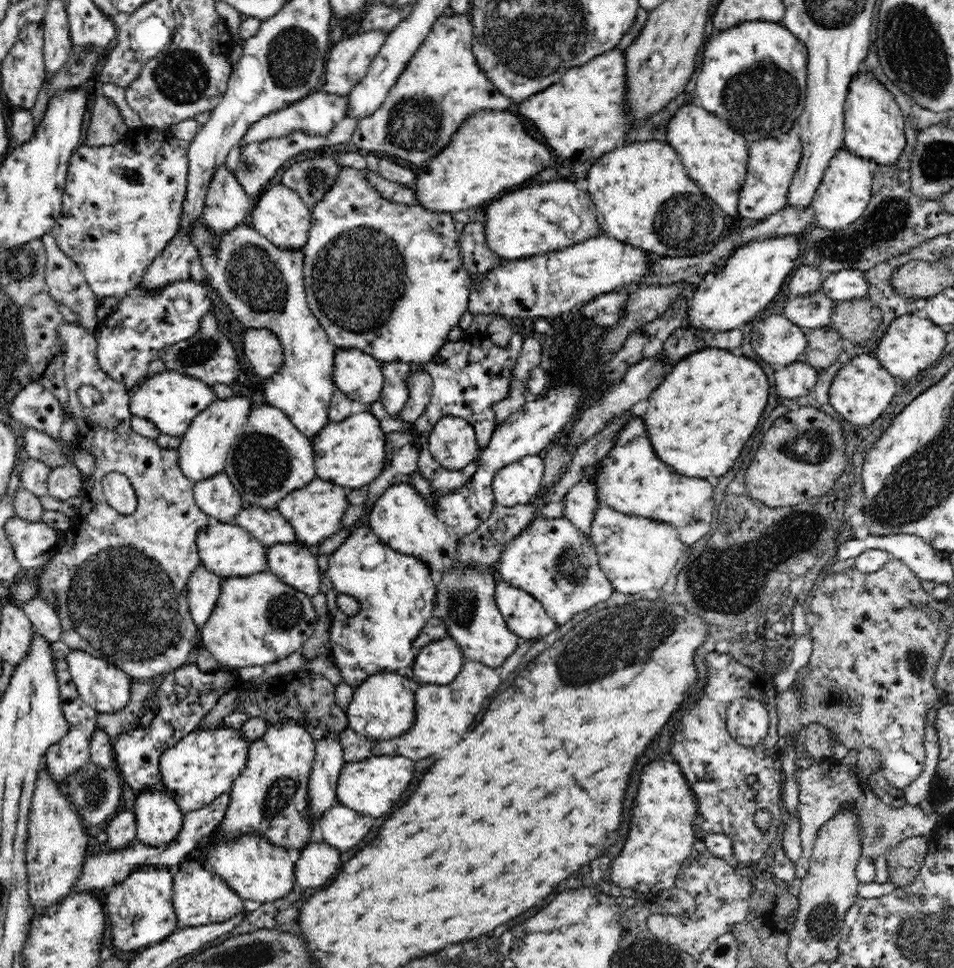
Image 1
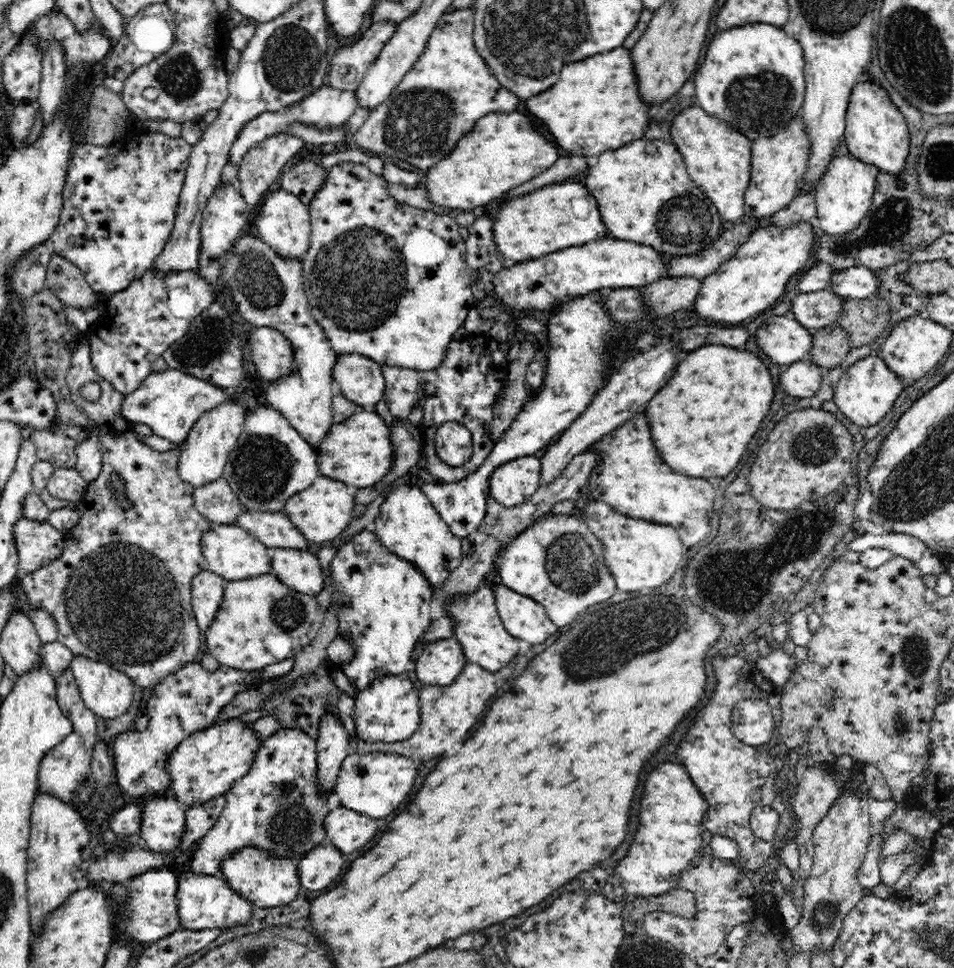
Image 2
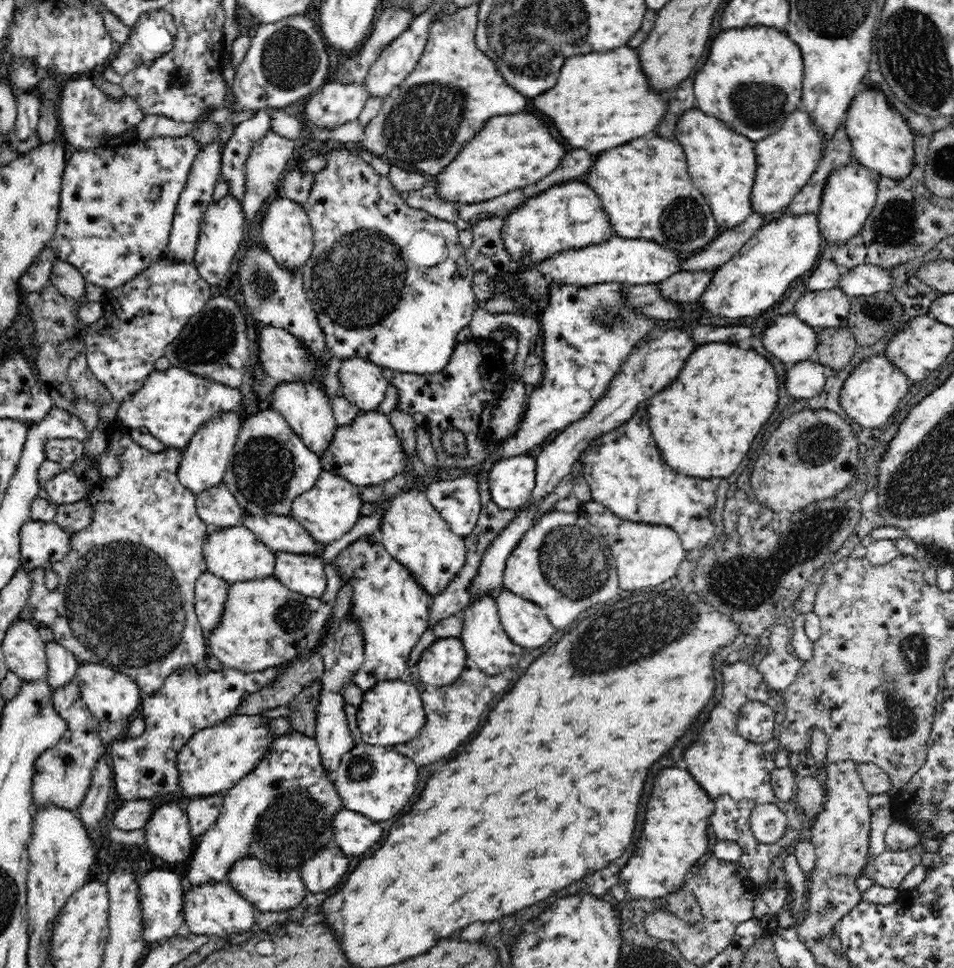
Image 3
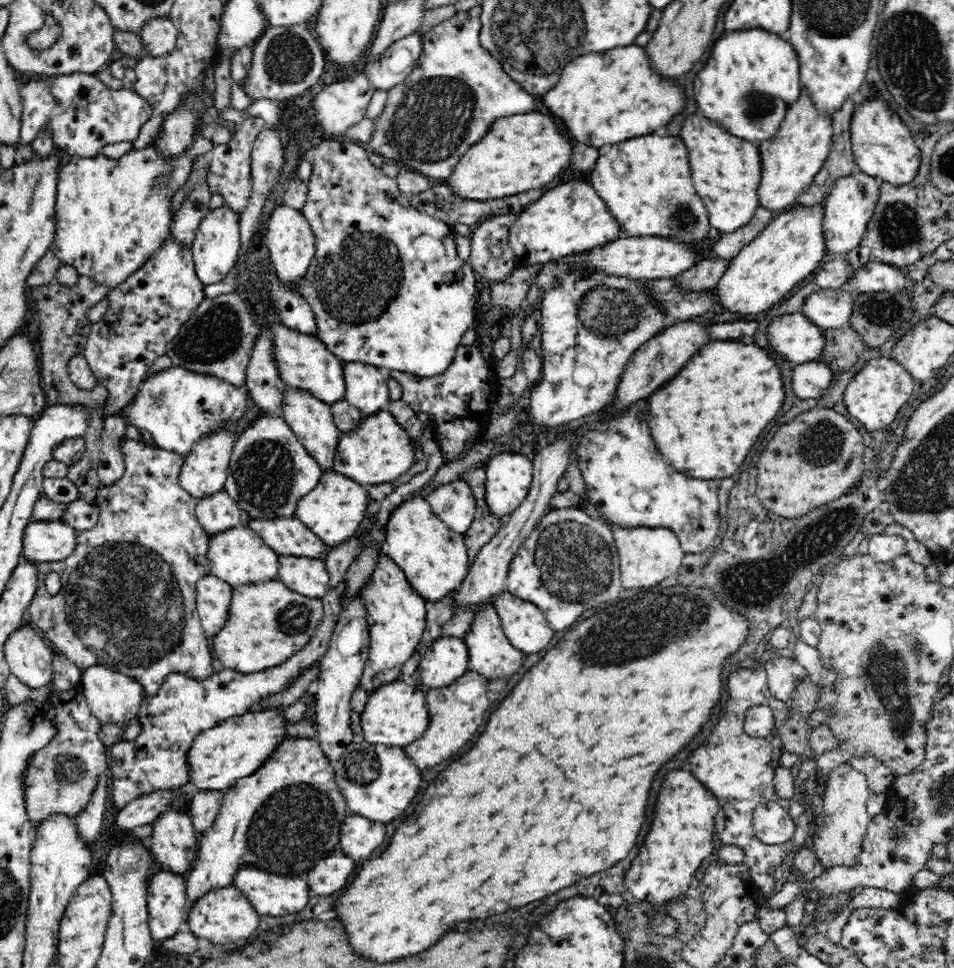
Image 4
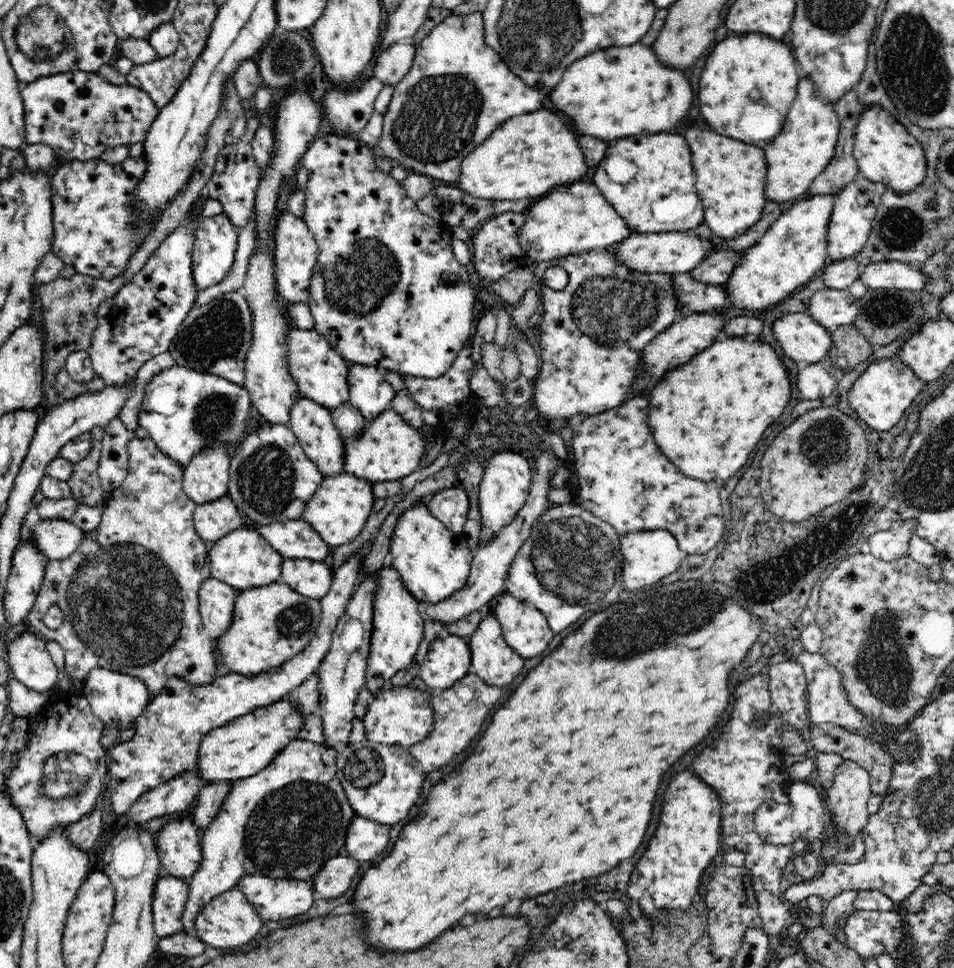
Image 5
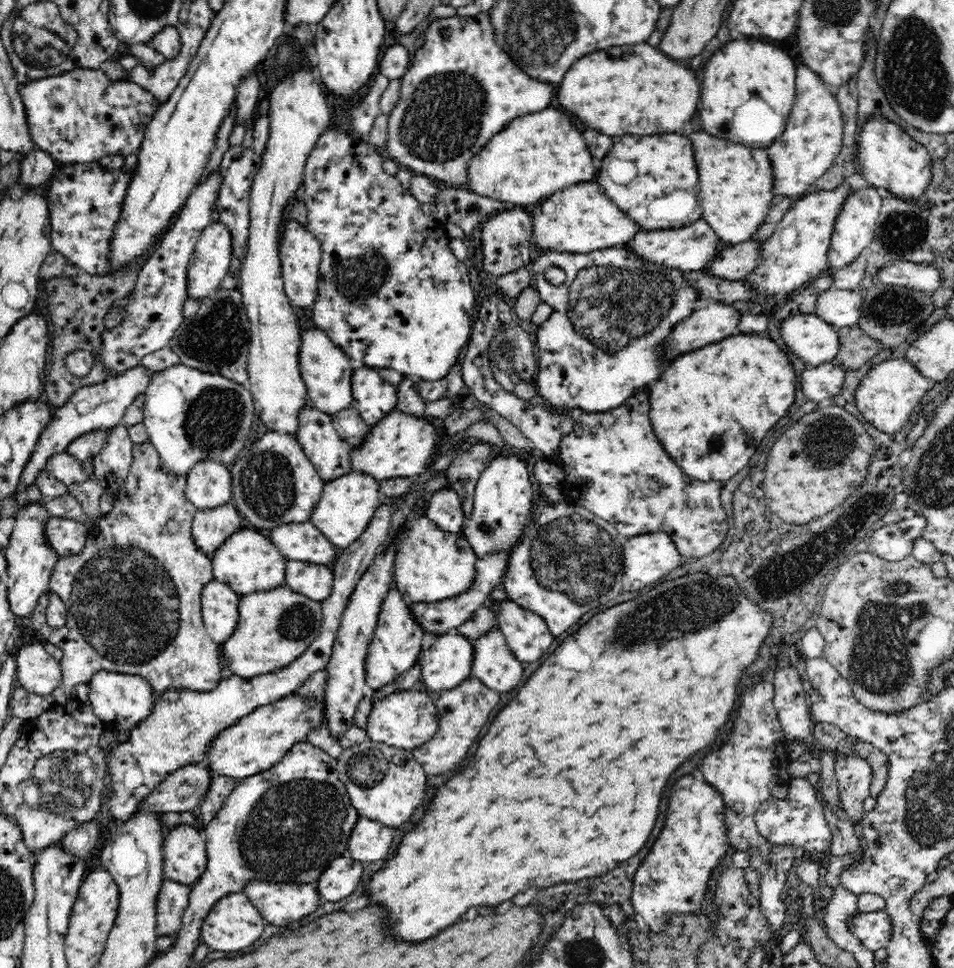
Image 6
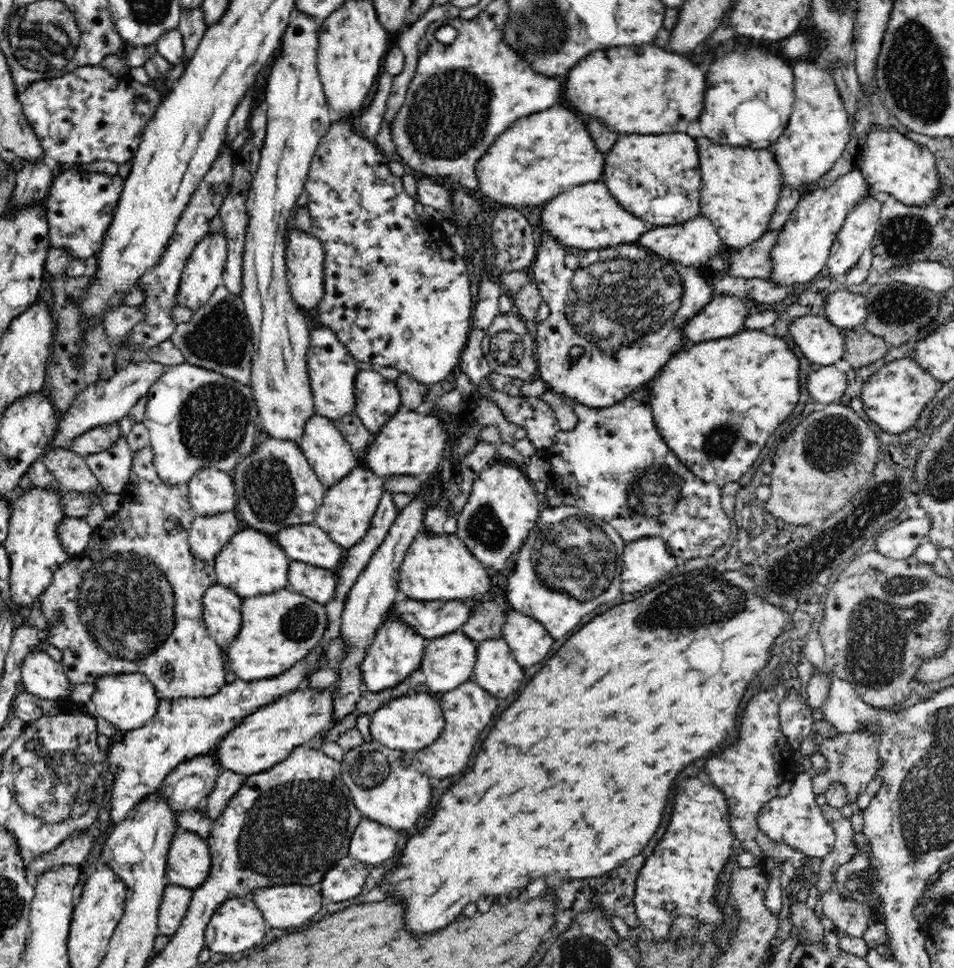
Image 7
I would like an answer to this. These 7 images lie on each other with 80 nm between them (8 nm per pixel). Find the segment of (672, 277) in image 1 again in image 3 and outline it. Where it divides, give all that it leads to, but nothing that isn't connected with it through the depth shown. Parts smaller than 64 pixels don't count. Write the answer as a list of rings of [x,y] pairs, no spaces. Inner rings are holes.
[[[754,211],[742,224],[733,229],[726,229],[715,238],[704,249],[691,255],[686,255],[682,262],[682,271],[714,271],[723,264],[726,264],[738,250],[740,250],[748,240],[760,228],[765,225],[765,216],[760,216]]]

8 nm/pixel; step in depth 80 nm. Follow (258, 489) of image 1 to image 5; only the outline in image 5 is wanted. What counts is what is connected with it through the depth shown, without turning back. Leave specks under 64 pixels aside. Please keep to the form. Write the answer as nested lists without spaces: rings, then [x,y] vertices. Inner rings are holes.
[[[269,422],[242,440],[240,450],[231,457],[229,473],[229,497],[257,524],[303,520],[303,505],[314,496],[323,479],[317,464],[305,455],[291,427]]]

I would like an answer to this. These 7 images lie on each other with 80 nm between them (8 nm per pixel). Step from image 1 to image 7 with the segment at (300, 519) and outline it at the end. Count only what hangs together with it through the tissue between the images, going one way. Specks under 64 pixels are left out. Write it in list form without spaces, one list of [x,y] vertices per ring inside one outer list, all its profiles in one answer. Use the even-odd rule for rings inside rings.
[[[356,466],[348,476],[326,489],[323,502],[315,512],[313,523],[326,531],[330,539],[342,548],[352,548],[366,536],[371,520],[378,508],[383,488],[383,477],[375,475],[368,467]]]

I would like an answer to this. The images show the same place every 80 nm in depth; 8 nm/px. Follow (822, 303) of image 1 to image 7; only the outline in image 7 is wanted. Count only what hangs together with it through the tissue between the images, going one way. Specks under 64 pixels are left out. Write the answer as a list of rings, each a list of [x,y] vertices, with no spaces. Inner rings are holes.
[[[854,289],[832,292],[826,299],[825,317],[841,330],[855,328],[866,322],[866,298]]]

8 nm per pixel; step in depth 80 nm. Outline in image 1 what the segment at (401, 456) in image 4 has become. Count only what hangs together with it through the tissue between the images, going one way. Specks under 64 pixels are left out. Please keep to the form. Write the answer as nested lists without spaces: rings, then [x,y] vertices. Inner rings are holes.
[[[369,410],[352,413],[338,422],[329,421],[312,440],[316,476],[348,490],[365,488],[384,468],[386,436],[380,420]]]

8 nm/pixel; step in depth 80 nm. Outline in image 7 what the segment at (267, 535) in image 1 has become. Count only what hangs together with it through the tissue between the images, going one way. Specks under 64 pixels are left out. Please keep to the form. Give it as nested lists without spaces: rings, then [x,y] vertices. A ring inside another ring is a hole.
[[[314,523],[282,528],[273,538],[292,561],[332,571],[343,562],[342,547]]]

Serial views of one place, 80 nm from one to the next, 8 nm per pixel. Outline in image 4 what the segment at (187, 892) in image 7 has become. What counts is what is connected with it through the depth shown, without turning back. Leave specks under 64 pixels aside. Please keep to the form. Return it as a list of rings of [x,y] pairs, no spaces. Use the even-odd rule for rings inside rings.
[[[158,870],[147,880],[146,904],[150,936],[157,943],[183,930],[188,912],[186,877]]]

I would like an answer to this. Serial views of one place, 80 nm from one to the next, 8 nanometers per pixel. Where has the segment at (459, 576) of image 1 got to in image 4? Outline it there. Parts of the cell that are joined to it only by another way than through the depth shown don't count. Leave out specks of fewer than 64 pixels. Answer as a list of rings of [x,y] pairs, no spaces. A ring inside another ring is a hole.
[[[486,604],[480,612],[476,612],[476,618],[471,618],[470,628],[466,637],[462,639],[469,653],[468,671],[479,672],[492,681],[512,676],[522,666],[524,653],[522,653],[522,650],[510,645],[504,635],[502,623],[495,606]]]

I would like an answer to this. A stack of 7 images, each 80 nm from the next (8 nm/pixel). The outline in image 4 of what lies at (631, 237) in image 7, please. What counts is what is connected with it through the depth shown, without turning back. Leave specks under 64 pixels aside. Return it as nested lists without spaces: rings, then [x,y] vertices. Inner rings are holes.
[[[570,182],[544,192],[540,200],[526,206],[518,216],[517,222],[511,227],[508,242],[516,254],[519,266],[533,268],[548,261],[563,260],[572,253],[586,252],[587,249],[598,248],[607,241],[624,237],[622,231],[618,234],[620,229],[618,224],[614,224],[614,216],[606,212],[606,202],[594,192],[590,184],[584,184],[584,182]]]

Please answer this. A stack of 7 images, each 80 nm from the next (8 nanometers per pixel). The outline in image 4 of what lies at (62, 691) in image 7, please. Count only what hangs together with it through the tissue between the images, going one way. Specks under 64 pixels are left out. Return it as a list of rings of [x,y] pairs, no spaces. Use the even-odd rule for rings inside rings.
[[[27,621],[2,646],[9,672],[30,688],[51,686],[53,650]]]

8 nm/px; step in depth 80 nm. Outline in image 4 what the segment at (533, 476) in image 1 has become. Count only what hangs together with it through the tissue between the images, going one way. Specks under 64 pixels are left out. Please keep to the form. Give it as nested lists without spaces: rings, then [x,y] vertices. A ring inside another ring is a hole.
[[[519,453],[490,454],[485,473],[488,510],[506,520],[526,500],[533,482],[533,461]]]

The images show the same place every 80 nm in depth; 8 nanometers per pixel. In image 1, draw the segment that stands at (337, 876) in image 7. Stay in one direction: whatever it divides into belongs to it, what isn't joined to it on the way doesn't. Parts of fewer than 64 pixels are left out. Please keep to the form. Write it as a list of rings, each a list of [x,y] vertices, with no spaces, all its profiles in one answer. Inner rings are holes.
[[[326,841],[319,843],[310,842],[300,850],[300,857],[295,862],[295,880],[303,888],[318,888],[318,886],[324,886],[328,880],[334,878],[336,868],[338,868],[338,860],[340,860],[338,850],[330,846]]]

